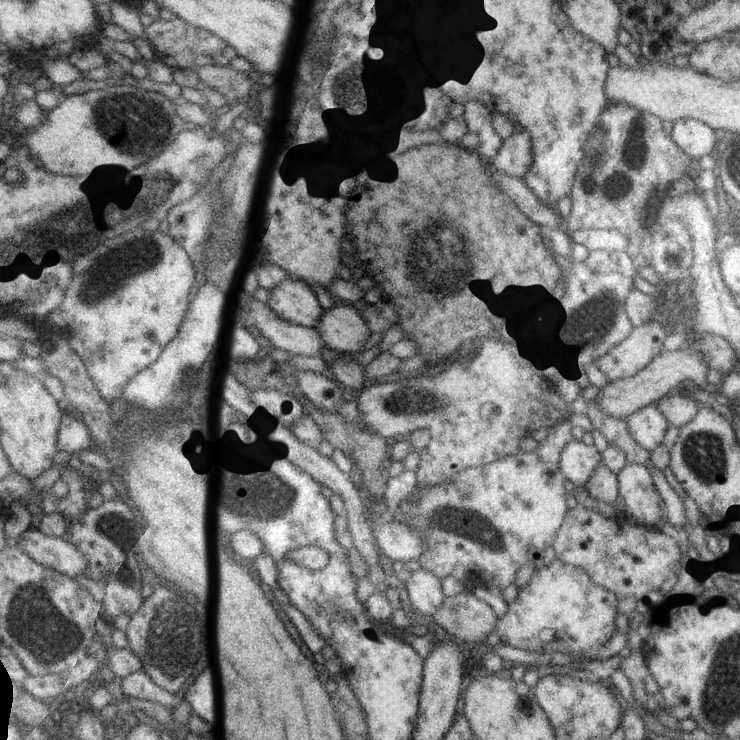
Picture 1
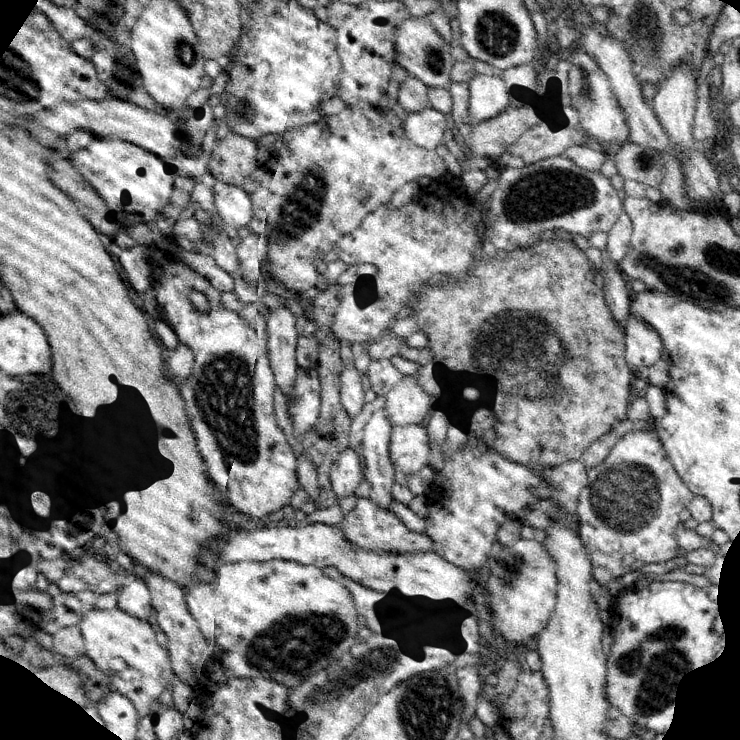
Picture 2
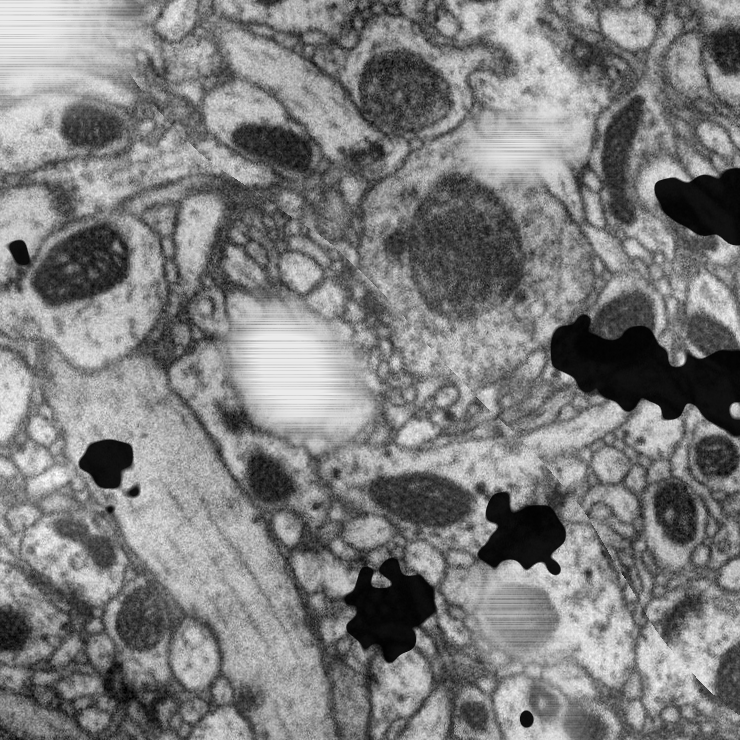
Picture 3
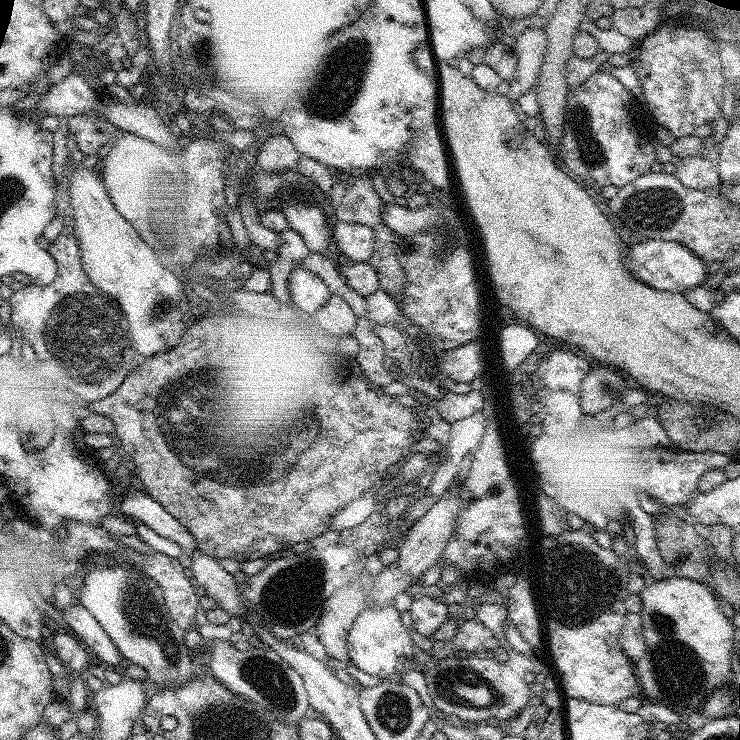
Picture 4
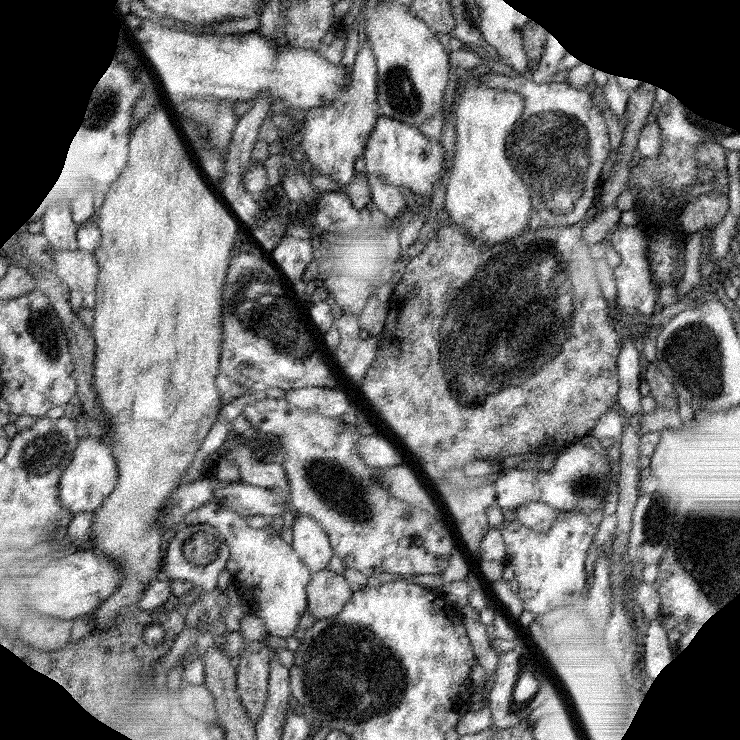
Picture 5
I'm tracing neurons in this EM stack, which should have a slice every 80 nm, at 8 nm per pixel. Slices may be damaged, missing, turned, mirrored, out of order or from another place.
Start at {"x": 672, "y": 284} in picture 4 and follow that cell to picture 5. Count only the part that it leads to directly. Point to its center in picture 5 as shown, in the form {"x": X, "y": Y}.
{"x": 90, "y": 476}

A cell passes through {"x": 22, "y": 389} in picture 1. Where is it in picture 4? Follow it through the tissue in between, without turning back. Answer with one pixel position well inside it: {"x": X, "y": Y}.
{"x": 437, "y": 22}

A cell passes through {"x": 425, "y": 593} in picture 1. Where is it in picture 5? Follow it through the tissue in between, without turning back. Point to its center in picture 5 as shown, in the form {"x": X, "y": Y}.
{"x": 310, "y": 544}

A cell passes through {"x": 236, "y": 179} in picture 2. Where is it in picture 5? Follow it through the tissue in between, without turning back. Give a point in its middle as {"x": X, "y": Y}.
{"x": 326, "y": 591}

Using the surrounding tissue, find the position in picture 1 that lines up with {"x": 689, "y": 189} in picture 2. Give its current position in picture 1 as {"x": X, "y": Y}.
{"x": 677, "y": 208}

